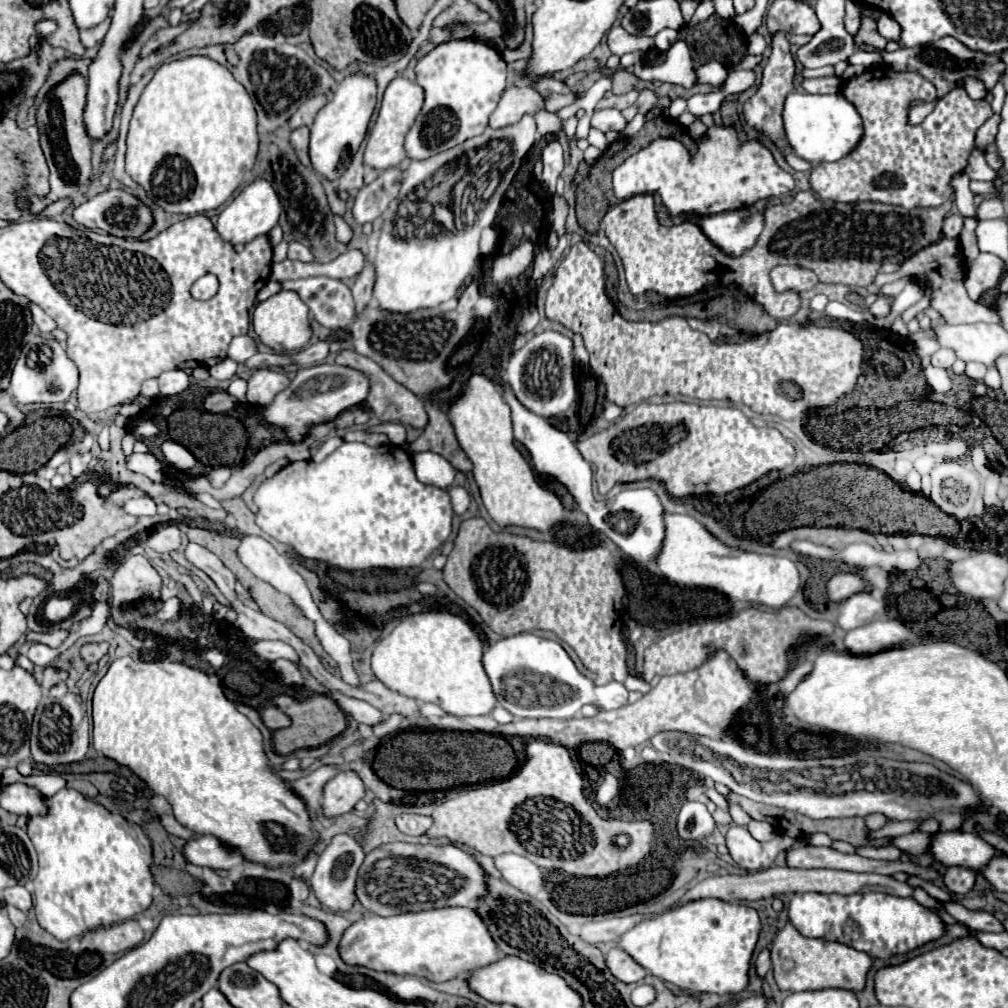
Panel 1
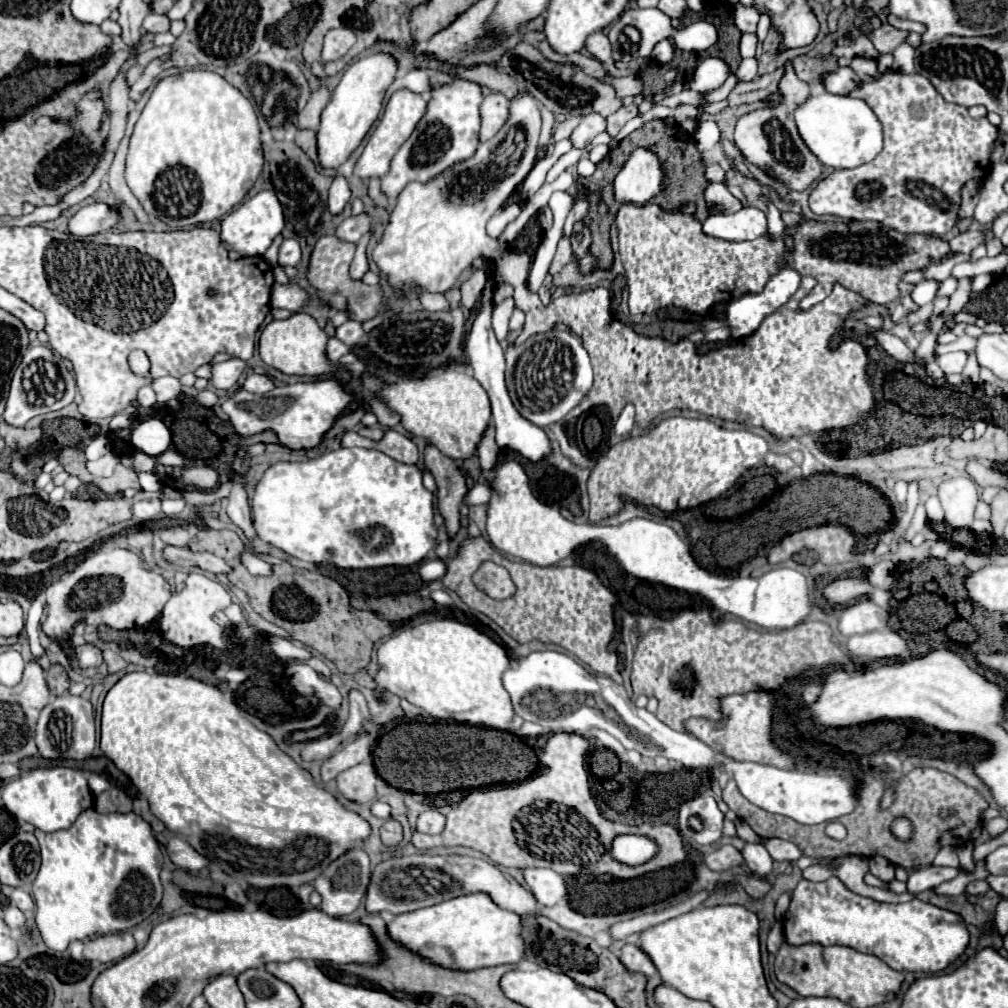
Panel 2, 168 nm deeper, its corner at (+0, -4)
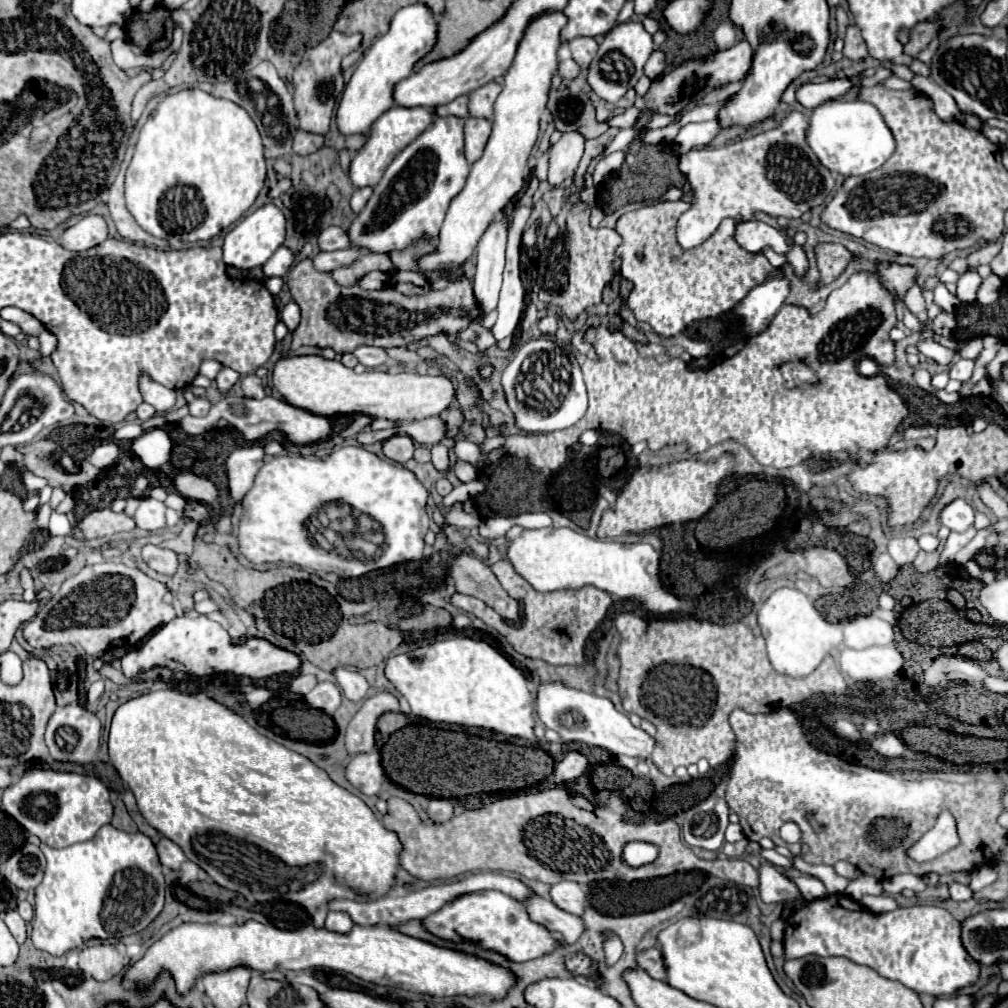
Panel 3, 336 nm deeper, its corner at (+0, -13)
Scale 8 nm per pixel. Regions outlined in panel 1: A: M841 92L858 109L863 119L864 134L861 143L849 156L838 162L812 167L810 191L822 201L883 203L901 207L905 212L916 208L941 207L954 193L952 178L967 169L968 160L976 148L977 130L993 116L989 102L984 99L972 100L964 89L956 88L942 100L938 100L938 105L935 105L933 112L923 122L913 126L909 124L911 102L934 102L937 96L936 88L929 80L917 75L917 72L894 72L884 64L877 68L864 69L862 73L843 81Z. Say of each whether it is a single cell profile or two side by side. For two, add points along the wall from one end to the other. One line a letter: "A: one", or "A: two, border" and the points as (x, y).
A: one

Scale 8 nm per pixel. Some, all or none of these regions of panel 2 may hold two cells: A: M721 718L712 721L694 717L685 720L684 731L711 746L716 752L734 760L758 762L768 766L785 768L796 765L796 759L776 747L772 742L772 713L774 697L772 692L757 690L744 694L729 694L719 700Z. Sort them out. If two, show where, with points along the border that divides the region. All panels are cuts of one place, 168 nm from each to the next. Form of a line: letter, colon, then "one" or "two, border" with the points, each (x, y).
A: one

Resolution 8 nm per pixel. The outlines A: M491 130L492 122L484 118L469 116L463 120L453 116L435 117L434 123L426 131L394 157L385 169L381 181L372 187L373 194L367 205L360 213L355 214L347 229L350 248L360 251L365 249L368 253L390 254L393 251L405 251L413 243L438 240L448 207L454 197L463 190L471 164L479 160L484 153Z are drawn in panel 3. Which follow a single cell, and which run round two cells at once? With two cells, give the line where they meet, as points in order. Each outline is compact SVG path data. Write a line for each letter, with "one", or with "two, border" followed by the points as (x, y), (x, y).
A: two, border (464, 120), (462, 125), (462, 152), (464, 158), (470, 164)

